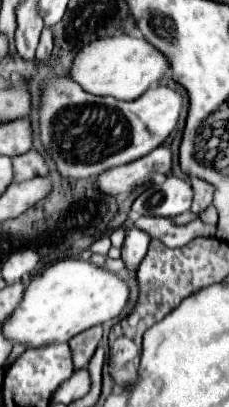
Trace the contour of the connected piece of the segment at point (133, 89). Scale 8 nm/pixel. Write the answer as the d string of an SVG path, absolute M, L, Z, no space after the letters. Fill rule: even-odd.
M119 33L119 35L103 37L85 45L73 61L71 77L91 95L111 95L115 99L133 101L141 97L153 85L159 85L159 81L169 71L171 71L171 65L167 57L163 57L159 49L153 49L147 39Z

